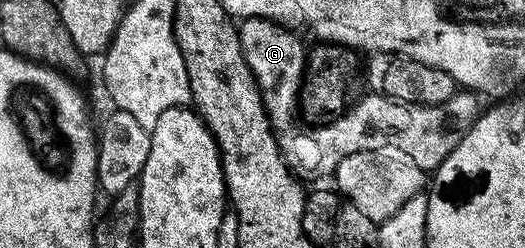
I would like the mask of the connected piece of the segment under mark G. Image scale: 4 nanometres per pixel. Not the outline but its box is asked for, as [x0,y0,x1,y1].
[239,17,483,182]

